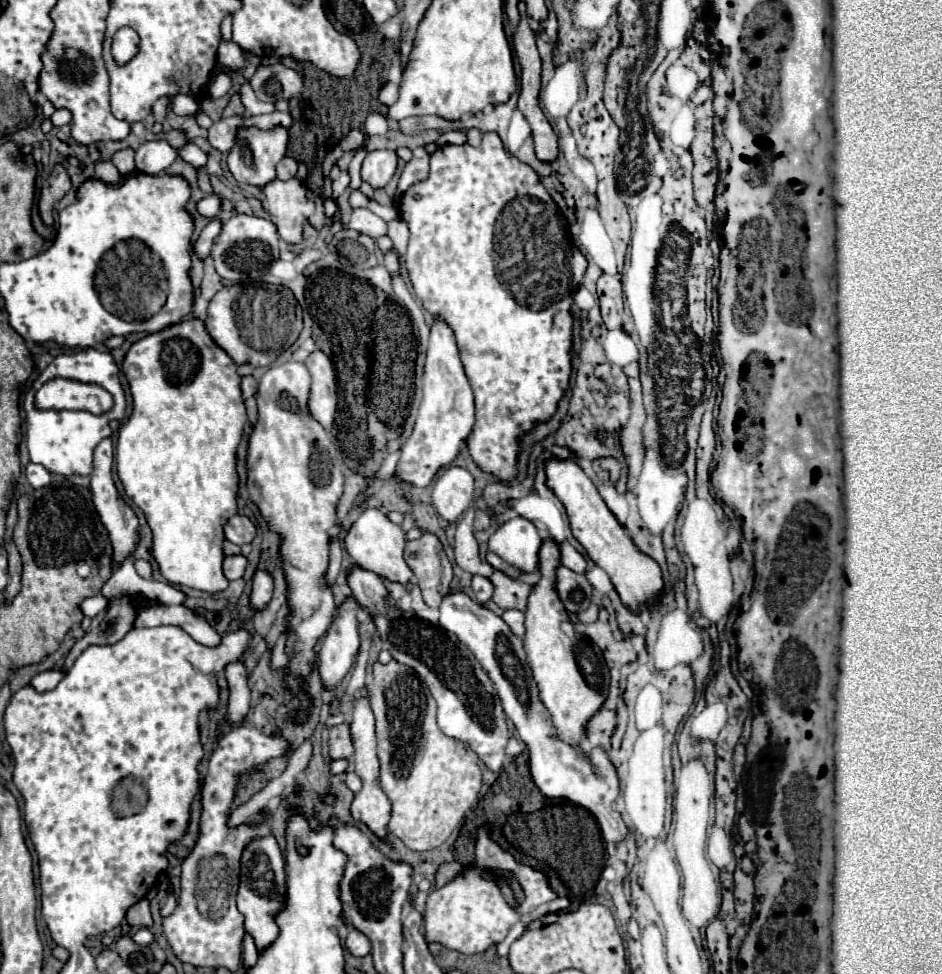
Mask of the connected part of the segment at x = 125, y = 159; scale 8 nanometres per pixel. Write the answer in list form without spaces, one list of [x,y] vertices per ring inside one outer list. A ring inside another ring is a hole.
[[[125,148],[121,152],[115,152],[113,158],[111,158],[111,162],[127,176],[127,172],[135,172],[135,160],[133,160],[133,156],[135,156],[135,152],[131,148]]]

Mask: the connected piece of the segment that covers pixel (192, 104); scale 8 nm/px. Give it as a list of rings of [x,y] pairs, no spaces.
[[[179,94],[179,96],[175,96],[175,98],[171,100],[171,108],[173,108],[173,112],[175,112],[177,116],[193,116],[193,114],[197,114],[199,104],[197,104],[195,98]]]

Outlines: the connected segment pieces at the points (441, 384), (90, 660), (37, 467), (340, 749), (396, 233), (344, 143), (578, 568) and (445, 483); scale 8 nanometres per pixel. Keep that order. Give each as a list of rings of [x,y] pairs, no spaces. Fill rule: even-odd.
[[[435,316],[431,324],[427,360],[424,365],[421,406],[413,434],[401,450],[395,476],[415,486],[427,486],[439,468],[449,466],[455,460],[473,424],[475,424],[475,396],[459,356],[455,334],[441,316]]]
[[[155,626],[155,628],[133,628],[127,632],[123,640],[111,646],[91,646],[87,648],[71,666],[71,670],[63,676],[59,686],[51,692],[35,692],[31,686],[25,686],[15,692],[11,698],[7,710],[5,710],[5,732],[7,742],[11,746],[13,758],[15,758],[15,772],[13,782],[19,788],[19,792],[25,798],[25,822],[29,824],[29,834],[39,858],[39,870],[41,870],[41,914],[47,922],[47,928],[53,936],[53,940],[63,946],[71,948],[75,944],[83,944],[87,934],[103,934],[119,926],[127,914],[127,910],[137,904],[141,898],[145,898],[153,888],[157,878],[169,868],[169,862],[165,858],[167,848],[181,840],[187,834],[189,820],[191,820],[191,804],[195,794],[201,788],[201,776],[199,776],[199,762],[203,758],[203,748],[199,742],[199,712],[205,708],[217,708],[219,704],[219,686],[217,676],[219,672],[233,660],[241,660],[247,650],[251,648],[251,634],[245,628],[239,628],[237,632],[229,632],[223,636],[221,644],[215,648],[207,648],[199,642],[195,642],[187,632],[183,632],[179,626]],[[133,776],[143,786],[147,786],[149,800],[145,808],[139,814],[119,818],[111,810],[111,790],[113,786],[125,778]]]
[[[29,462],[27,464],[27,480],[33,488],[41,488],[41,486],[47,486],[51,482],[51,472],[41,464]]]
[[[347,722],[337,724],[337,726],[331,728],[331,734],[329,734],[329,752],[331,752],[333,760],[335,758],[349,758],[349,756],[353,756],[355,746],[353,746],[353,738],[351,738]]]
[[[396,218],[388,222],[388,236],[391,238],[393,248],[401,255],[404,255],[409,240],[409,229],[407,223]]]
[[[351,130],[351,132],[341,140],[341,148],[343,148],[345,152],[349,152],[349,150],[355,150],[361,142],[363,142],[363,132],[361,132],[361,130]]]
[[[561,542],[561,564],[579,574],[585,574],[585,566],[587,566],[585,558],[569,542]]]
[[[461,466],[445,468],[433,484],[433,506],[447,520],[457,520],[473,500],[473,476]]]

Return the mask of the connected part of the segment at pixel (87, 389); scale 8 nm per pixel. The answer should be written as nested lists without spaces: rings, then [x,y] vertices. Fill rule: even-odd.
[[[47,382],[35,396],[35,406],[41,410],[89,410],[103,414],[113,406],[111,394],[93,384],[69,382],[67,388],[59,388],[59,382]]]

